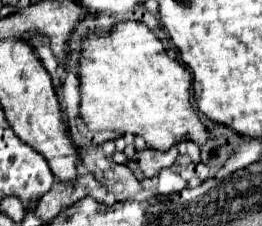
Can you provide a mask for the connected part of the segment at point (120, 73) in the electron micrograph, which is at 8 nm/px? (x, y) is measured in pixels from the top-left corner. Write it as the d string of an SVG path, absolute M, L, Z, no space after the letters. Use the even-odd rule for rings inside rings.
M122 21L122 23L116 23L114 29L108 33L108 35L102 35L102 37L96 37L96 35L90 35L88 39L84 39L82 43L82 55L80 55L80 73L78 73L78 79L80 79L80 117L84 119L86 127L94 133L98 131L118 131L118 133L132 133L132 135L138 135L146 141L146 145L154 151L168 151L170 147L178 145L180 141L192 141L196 143L198 147L202 147L206 141L212 139L210 131L202 125L202 121L198 119L198 115L194 113L192 109L192 103L190 103L190 71L176 59L172 59L166 51L164 51L164 45L162 41L142 23L138 21Z

